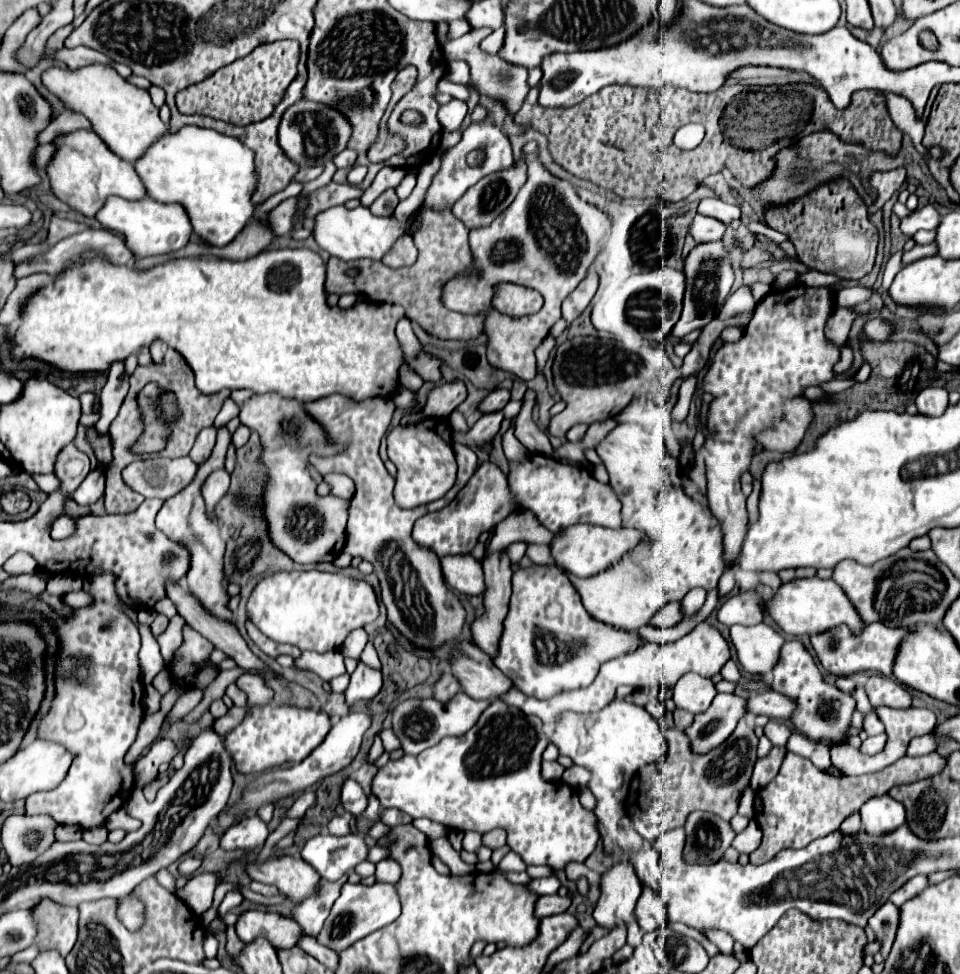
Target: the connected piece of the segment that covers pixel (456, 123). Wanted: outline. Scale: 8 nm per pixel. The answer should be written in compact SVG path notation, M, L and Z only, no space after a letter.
M452 100L446 105L441 105L438 110L438 120L444 132L452 132L460 128L464 116L468 114L468 106L460 100Z

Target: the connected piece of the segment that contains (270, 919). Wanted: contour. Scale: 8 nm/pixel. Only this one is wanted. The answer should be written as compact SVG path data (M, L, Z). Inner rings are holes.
M258 910L244 912L236 924L236 932L248 944L256 938L266 938L276 948L294 948L304 936L304 930L292 918Z

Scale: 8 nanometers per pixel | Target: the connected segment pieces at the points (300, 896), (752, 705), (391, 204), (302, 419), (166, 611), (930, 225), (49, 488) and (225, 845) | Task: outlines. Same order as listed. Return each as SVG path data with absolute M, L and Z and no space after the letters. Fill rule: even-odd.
M282 856L264 864L254 862L248 866L248 874L256 882L276 886L292 904L300 904L304 898L316 896L320 890L318 872L314 872L302 858L294 856Z
M764 692L748 698L748 712L788 722L788 716L792 716L792 700L788 700L788 696L780 696L780 692Z
M388 188L388 190L384 190L384 192L374 200L374 204L370 206L370 210L372 210L376 216L392 216L396 204L398 204L396 190L394 190L394 188Z
M268 392L262 396L252 396L250 400L246 400L240 408L240 422L244 426L248 426L250 430L256 430L260 434L262 440L262 452L258 462L264 464L266 468L266 480L262 484L262 498L260 498L260 514L264 518L264 522L268 524L268 536L272 540L272 544L276 548L282 548L284 554L288 554L294 562L298 564L316 564L322 558L326 558L330 554L330 560L336 560L336 556L344 550L346 544L346 536L344 536L344 526L348 520L348 500L336 498L336 496L318 496L316 492L316 480L310 474L310 456L336 456L336 452L344 452L346 446L344 444L336 444L328 432L324 430L324 426L316 420L312 420L312 416L308 416L306 408L302 402L298 400L288 400L282 398L276 392ZM300 508L310 508L314 512L312 520L290 520L290 512L298 512Z
M167 597L158 601L154 606L154 610L159 614L165 615L169 619L177 614L177 610L173 602Z
M926 204L922 208L916 208L914 212L910 212L910 216L902 218L900 222L900 230L902 234L906 234L908 238L912 238L918 230L936 230L940 222L940 214L932 204Z
M34 476L34 480L38 482L38 486L40 486L40 490L44 490L46 494L50 494L50 492L54 492L54 490L60 490L60 480L56 478L56 476Z
M258 816L242 818L238 824L230 826L222 838L220 848L222 850L256 850L262 848L268 840L268 826Z

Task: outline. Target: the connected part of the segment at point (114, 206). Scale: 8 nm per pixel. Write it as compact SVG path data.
M110 196L104 208L96 214L96 220L106 230L122 234L128 242L128 248L134 252L136 258L178 252L192 238L192 224L190 224L190 216L186 208L180 204L160 204L152 198L126 200L120 196Z

